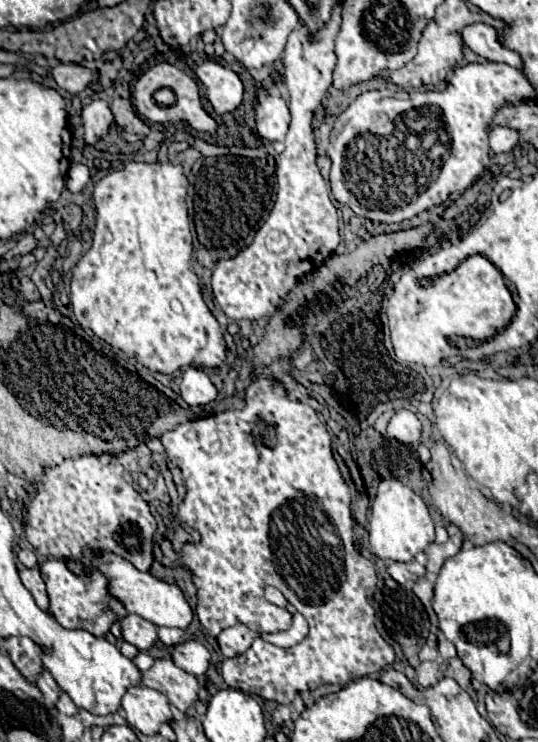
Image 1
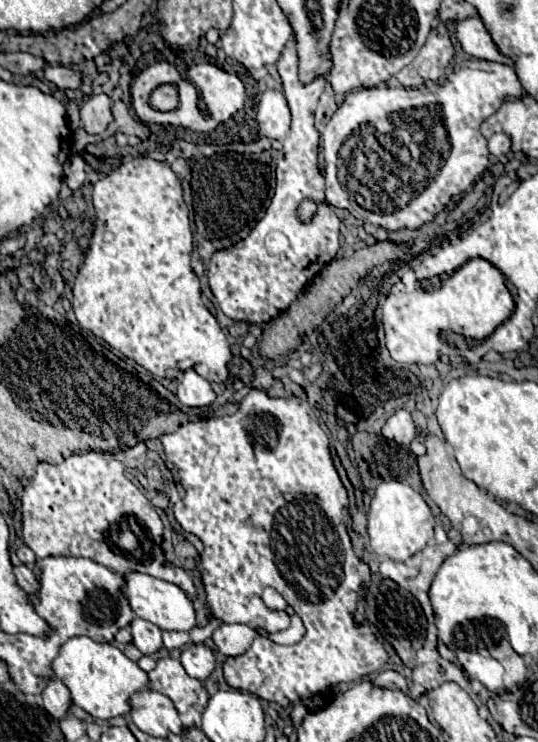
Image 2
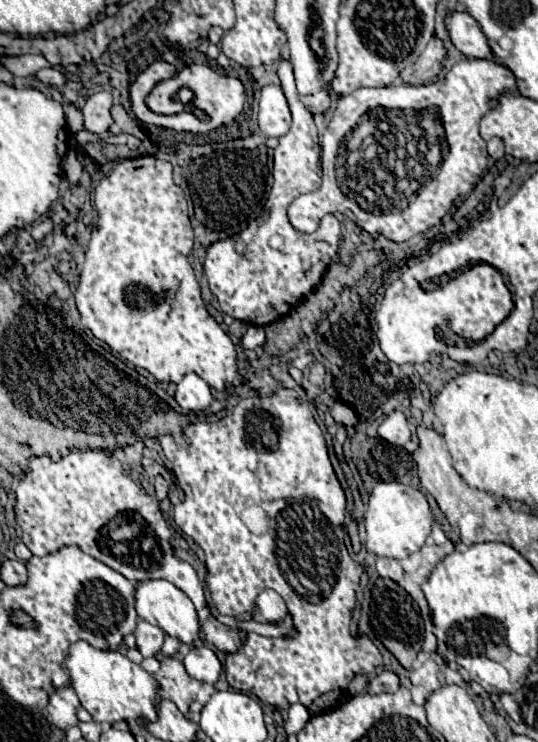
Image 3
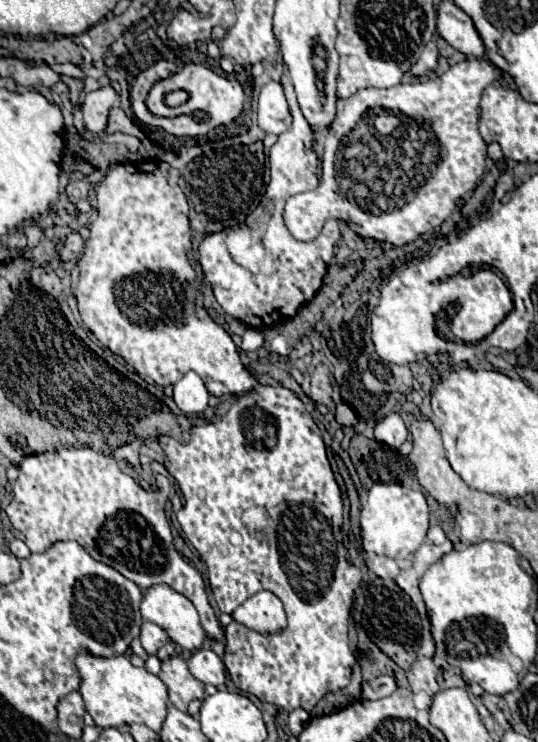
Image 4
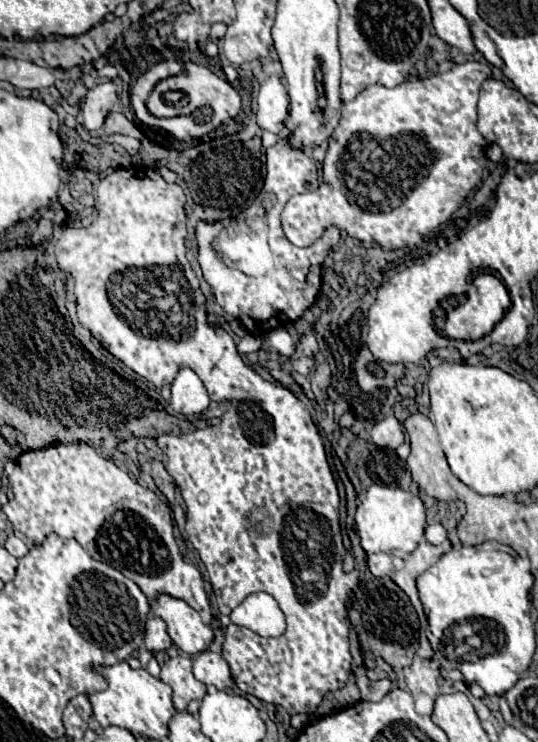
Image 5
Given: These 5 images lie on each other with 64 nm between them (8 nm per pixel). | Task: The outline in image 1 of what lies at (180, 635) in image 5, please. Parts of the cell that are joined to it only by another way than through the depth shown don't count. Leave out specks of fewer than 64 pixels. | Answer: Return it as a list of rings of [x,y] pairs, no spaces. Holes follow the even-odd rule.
[[[94,552],[88,558],[88,562],[86,560],[76,560],[76,558],[62,558],[62,560],[78,576],[90,574],[90,572],[96,572],[96,570],[102,572],[110,580],[108,592],[112,592],[112,596],[116,596],[124,604],[126,612],[138,614],[138,616],[150,620],[156,626],[186,628],[192,622],[192,618],[194,618],[194,612],[188,606],[188,602],[184,600],[184,594],[182,594],[182,590],[178,586],[168,584],[168,582],[162,582],[162,580],[154,578],[148,572],[140,572],[138,568],[134,568],[132,564],[128,564],[128,560],[124,560],[122,556],[116,556],[114,552]]]

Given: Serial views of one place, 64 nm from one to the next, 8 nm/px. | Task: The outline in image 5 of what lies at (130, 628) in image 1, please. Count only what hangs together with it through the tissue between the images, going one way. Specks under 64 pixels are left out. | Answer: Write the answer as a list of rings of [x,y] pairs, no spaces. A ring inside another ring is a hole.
[[[148,618],[146,630],[144,630],[144,646],[148,652],[156,654],[160,650],[168,650],[172,646],[172,640],[166,632],[166,624],[160,618]]]

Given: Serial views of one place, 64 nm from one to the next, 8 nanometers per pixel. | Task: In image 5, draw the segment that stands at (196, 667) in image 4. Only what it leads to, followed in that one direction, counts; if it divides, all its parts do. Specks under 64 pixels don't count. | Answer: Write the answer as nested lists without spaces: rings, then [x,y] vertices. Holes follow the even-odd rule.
[[[204,650],[200,654],[194,656],[192,662],[192,672],[196,676],[196,680],[204,682],[206,686],[216,686],[218,690],[230,690],[234,678],[230,674],[228,664],[224,662],[224,658],[220,654],[214,654],[210,650]]]

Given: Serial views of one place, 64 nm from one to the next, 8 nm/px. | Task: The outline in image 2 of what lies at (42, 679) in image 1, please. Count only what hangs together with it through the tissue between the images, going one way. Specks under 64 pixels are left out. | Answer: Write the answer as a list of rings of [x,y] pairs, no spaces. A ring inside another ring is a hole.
[[[50,678],[46,688],[42,690],[42,698],[44,698],[44,710],[52,714],[56,720],[62,720],[68,716],[68,706],[72,704],[72,698],[68,688],[60,680]]]

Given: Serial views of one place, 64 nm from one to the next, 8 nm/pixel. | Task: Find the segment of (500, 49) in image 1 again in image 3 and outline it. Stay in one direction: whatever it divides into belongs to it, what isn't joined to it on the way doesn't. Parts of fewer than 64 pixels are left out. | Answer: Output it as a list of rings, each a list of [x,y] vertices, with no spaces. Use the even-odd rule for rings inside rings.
[[[454,10],[446,16],[446,28],[450,32],[450,38],[454,46],[470,56],[470,58],[488,58],[494,60],[492,48],[480,28],[480,24],[466,12],[466,10]]]

